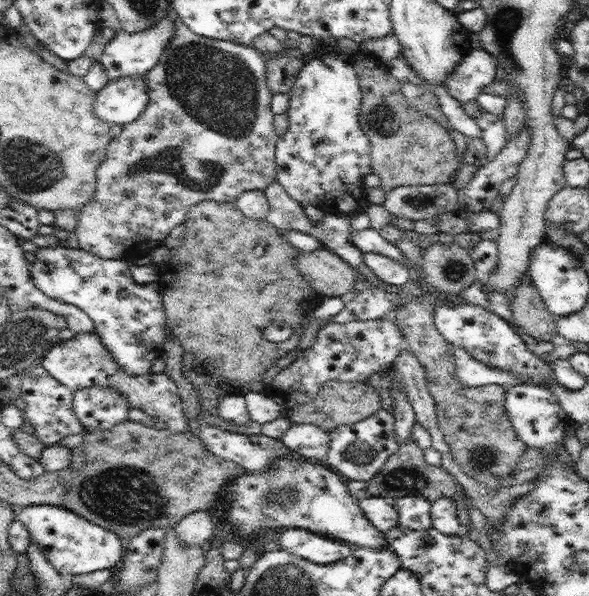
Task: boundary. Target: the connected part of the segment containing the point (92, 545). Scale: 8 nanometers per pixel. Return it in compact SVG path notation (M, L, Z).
M28 505L17 510L16 517L43 549L45 557L60 575L80 575L100 569L116 569L123 560L122 541L114 533L76 515L72 510L54 505Z

